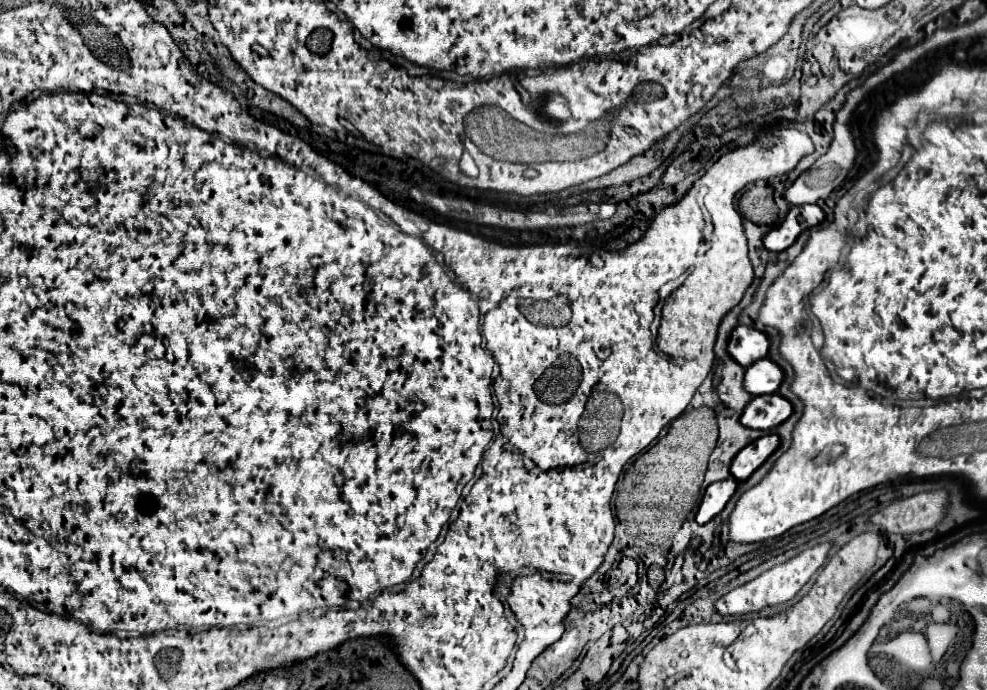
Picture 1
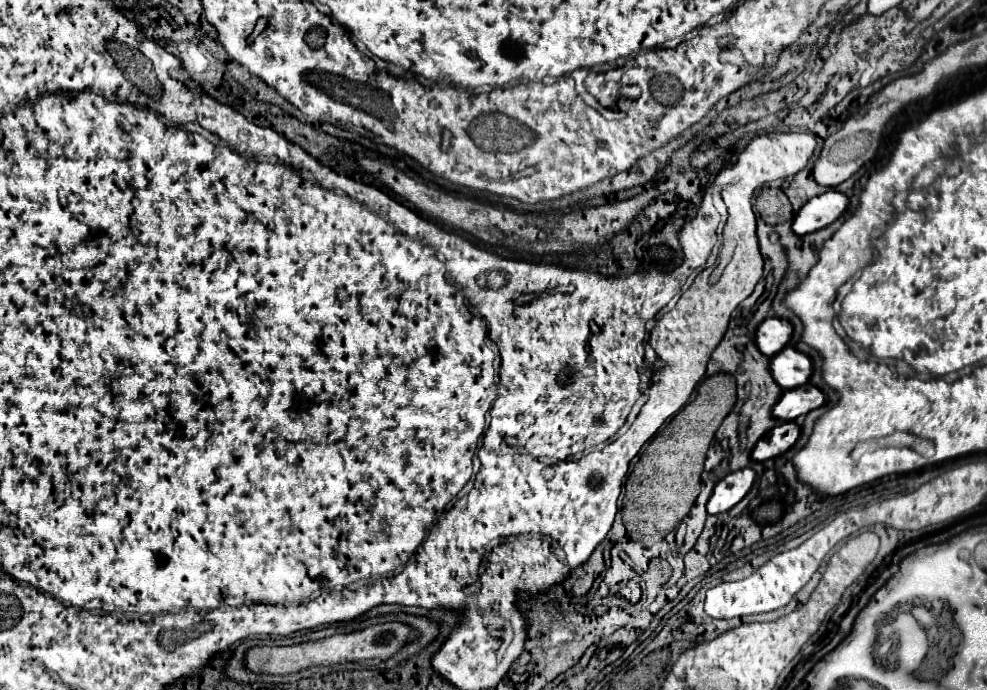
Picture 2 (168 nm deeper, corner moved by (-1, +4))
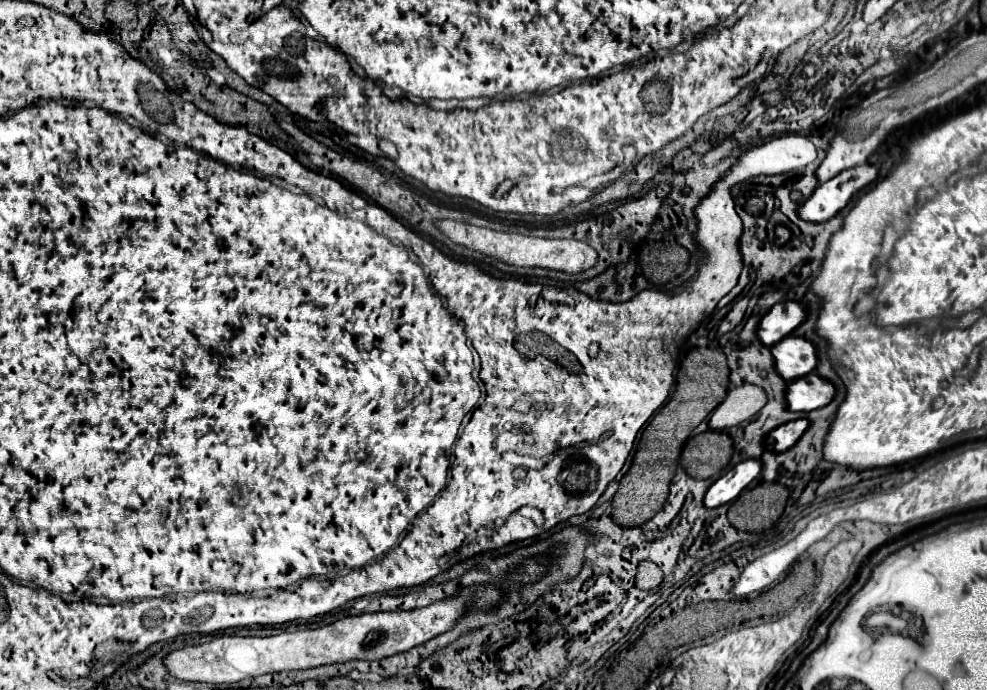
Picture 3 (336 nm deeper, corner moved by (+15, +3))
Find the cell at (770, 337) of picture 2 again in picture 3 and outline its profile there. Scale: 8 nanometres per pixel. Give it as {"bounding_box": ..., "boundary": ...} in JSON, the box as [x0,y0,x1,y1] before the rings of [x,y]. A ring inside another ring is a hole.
{"bounding_box":[758,301,806,347],"boundary":[[[786,301],[774,305],[758,323],[758,341],[766,347],[776,345],[780,339],[790,335],[806,317],[806,311],[796,301]]]}

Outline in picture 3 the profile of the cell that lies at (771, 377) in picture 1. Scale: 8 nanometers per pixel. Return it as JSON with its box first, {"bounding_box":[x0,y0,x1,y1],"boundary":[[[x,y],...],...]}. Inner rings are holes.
{"bounding_box":[772,337,816,381],"boundary":[[[784,337],[772,347],[776,373],[784,381],[800,379],[814,371],[816,367],[816,349],[810,341],[802,337]]]}

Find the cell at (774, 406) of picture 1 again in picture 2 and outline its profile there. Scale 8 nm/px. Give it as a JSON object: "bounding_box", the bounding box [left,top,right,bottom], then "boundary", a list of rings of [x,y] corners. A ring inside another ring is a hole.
{"bounding_box":[772,382,828,420],"boundary":[[[806,382],[804,386],[786,390],[780,396],[780,400],[776,402],[772,414],[778,420],[796,420],[798,416],[804,416],[810,410],[816,410],[816,408],[824,406],[826,400],[828,400],[826,394],[818,386]]]}

